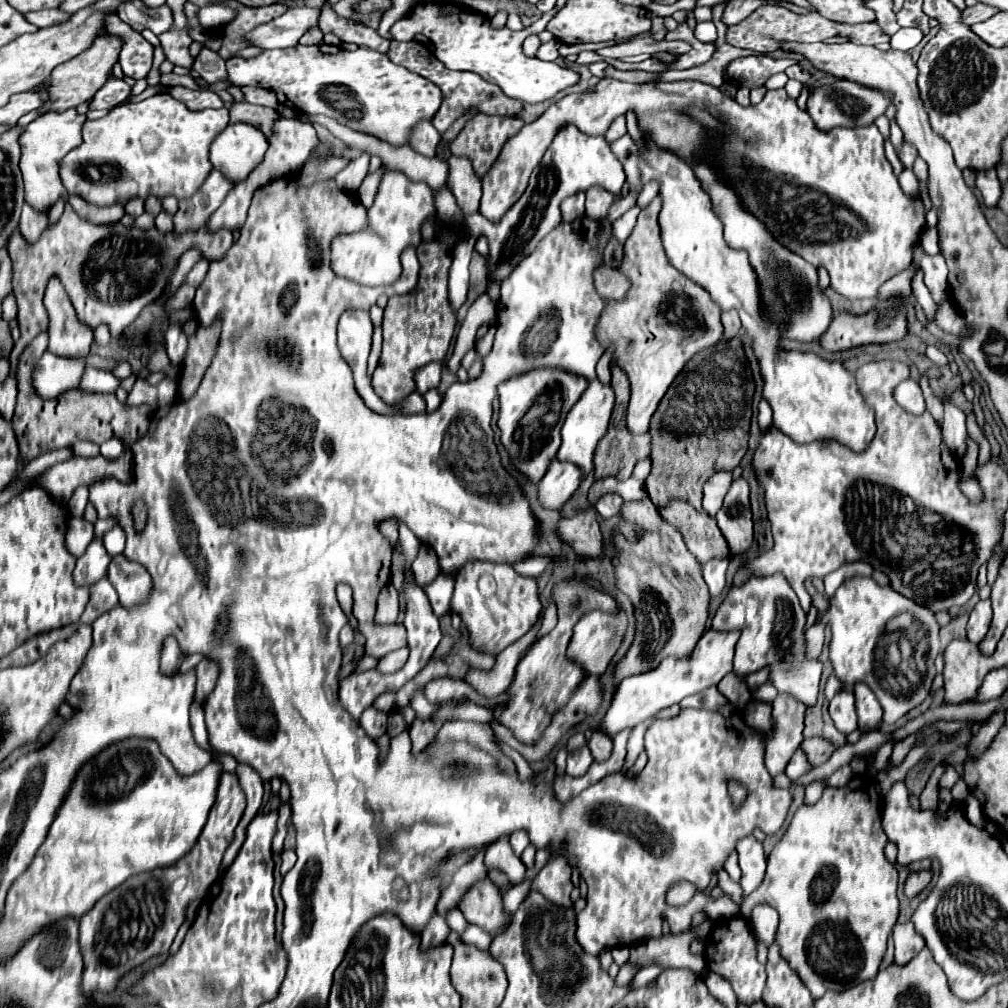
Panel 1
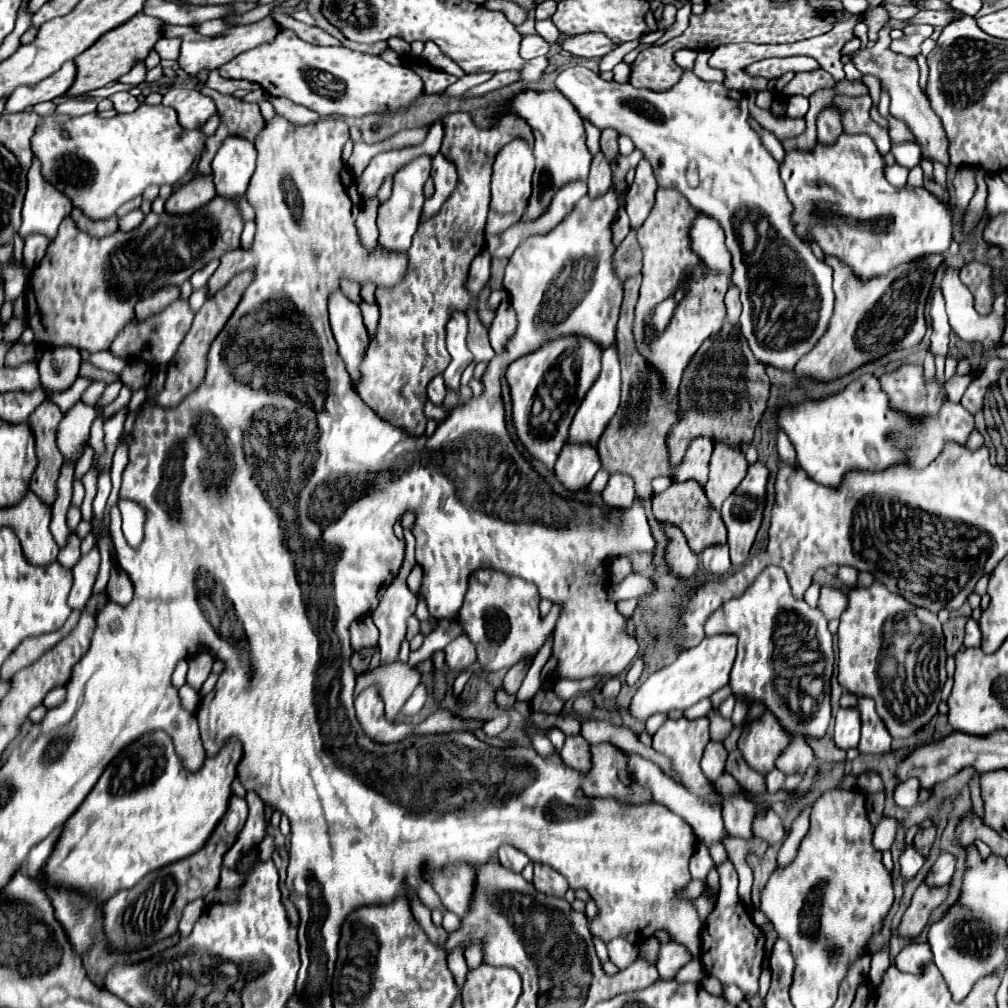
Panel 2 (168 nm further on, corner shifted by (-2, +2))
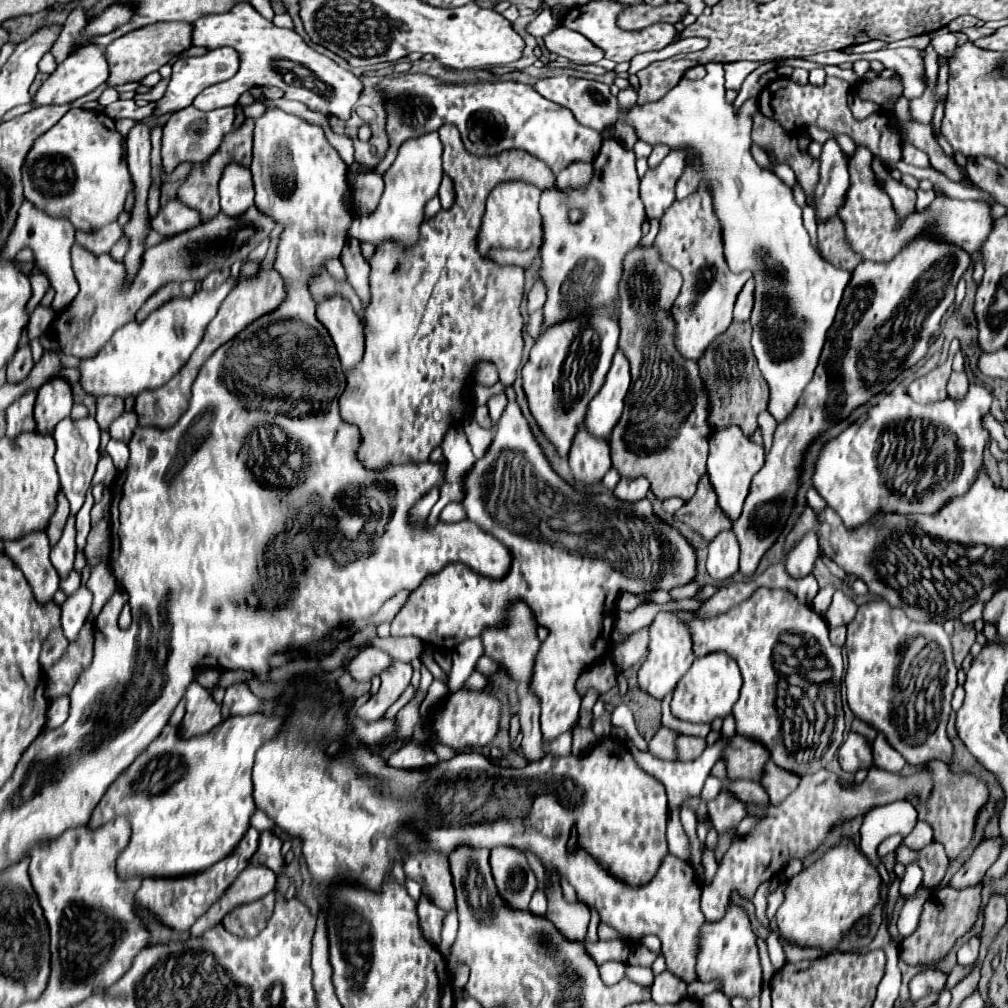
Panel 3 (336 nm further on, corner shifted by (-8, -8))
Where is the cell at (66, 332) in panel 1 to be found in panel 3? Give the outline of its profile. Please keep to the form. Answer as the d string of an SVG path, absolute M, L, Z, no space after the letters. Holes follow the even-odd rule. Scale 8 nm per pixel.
M53 377L51 381L43 383L37 395L35 403L35 421L37 421L37 431L51 435L55 425L69 417L73 407L73 393L71 385L65 377Z

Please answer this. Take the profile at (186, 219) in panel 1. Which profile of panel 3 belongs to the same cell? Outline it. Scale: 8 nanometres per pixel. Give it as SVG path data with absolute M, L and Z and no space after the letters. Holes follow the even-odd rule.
M173 199L165 207L161 207L157 217L151 219L153 229L163 237L169 237L173 233L181 233L181 231L191 229L193 225L199 225L199 223L201 223L199 211L183 205L177 199Z

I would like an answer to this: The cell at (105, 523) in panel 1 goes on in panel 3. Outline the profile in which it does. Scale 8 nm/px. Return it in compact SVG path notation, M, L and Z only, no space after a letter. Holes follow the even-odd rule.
M71 571L67 579L61 579L61 585L59 585L67 595L75 593L79 587L81 587L81 573L79 571Z

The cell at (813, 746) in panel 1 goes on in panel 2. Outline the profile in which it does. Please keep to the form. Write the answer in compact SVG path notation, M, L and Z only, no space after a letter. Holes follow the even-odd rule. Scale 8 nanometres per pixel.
M793 739L791 745L777 757L775 767L779 771L783 771L785 775L793 775L793 773L803 773L807 769L807 765L811 765L811 761L815 759L813 749L807 745L805 739Z

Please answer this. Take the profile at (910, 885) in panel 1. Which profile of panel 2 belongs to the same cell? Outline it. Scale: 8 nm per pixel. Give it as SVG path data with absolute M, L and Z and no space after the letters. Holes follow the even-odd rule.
M941 853L941 857L931 867L925 883L929 883L929 887L949 885L953 879L953 873L955 873L955 857L951 853Z

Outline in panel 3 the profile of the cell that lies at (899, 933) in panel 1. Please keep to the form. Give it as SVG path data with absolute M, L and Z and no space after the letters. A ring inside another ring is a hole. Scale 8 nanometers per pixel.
M925 967L909 981L909 991L915 1001L927 997L931 993L943 993L947 985L947 973L939 971L937 967Z

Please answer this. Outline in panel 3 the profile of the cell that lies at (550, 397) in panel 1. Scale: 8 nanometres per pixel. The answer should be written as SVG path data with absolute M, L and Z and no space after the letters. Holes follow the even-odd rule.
M585 313L585 317L543 331L521 369L529 411L545 439L557 449L559 457L567 457L571 441L585 421L591 399L605 383L605 375L617 351L617 339L619 323L613 313Z

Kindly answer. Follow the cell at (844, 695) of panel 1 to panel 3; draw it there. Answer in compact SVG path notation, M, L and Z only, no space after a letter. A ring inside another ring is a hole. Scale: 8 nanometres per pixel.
M849 731L845 743L839 747L837 751L837 759L839 759L839 765L843 771L849 771L849 773L855 773L857 769L871 769L871 745L869 741L855 733L855 731Z

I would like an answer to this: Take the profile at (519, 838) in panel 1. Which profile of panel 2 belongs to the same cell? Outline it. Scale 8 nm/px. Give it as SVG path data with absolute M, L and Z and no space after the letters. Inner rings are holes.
M503 845L503 847L499 847L499 851L497 851L497 859L499 859L499 863L501 863L505 869L515 871L515 873L521 873L523 867L529 863L527 855L525 855L523 851L511 847L511 845Z

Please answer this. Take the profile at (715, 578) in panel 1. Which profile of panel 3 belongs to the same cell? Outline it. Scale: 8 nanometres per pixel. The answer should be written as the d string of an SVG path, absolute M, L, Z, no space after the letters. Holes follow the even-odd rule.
M723 531L709 543L707 571L717 581L727 581L739 571L739 545L733 531Z

